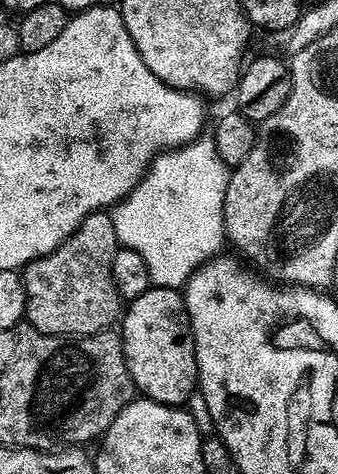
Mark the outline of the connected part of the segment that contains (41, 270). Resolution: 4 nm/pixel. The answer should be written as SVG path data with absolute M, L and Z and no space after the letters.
M94 212L82 220L79 228L59 248L24 267L23 277L27 292L25 318L28 325L46 336L84 336L108 331L112 327L109 325L118 321L123 310L123 299L117 292L112 276L112 265L118 249L112 217L105 212Z

